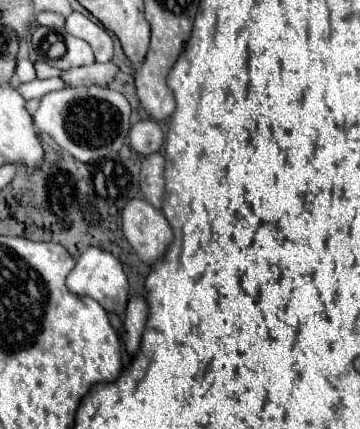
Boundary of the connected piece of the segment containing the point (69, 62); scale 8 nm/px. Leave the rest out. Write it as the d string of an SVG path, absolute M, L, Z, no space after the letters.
M69 33L63 35L63 41L67 45L67 53L61 59L47 59L49 65L59 67L59 69L65 71L65 69L73 69L73 67L81 67L81 65L95 63L93 51L91 51L91 47L89 47L87 41L83 41L79 37L73 37Z

